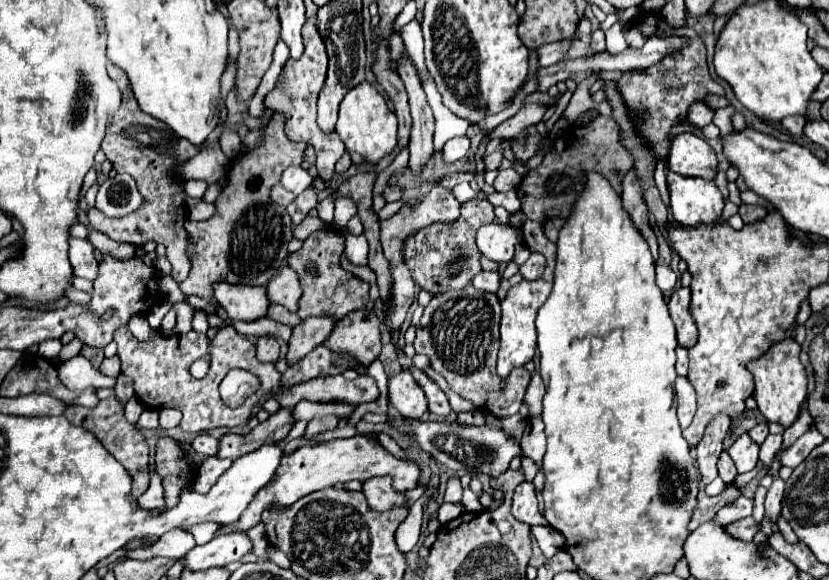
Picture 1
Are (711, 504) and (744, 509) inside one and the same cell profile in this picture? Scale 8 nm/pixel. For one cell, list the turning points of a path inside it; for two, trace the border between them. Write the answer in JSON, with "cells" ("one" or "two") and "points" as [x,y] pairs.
{"cells":"two","points":[[711,521],[720,508],[730,504],[730,502],[733,502],[741,495]]}

